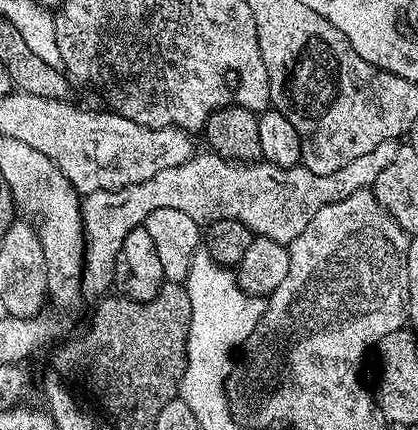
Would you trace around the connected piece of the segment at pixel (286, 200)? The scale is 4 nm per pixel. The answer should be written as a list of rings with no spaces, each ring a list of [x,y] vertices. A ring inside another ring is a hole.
[[[398,139],[383,140],[383,144],[378,144],[371,152],[366,152],[363,156],[351,160],[347,168],[339,168],[339,172],[330,174],[316,174],[302,165],[279,168],[264,160],[246,164],[220,158],[218,154],[212,152],[204,152],[205,154],[197,152],[191,160],[187,160],[187,164],[175,164],[175,168],[163,168],[163,172],[151,176],[151,180],[124,186],[122,190],[96,190],[86,194],[81,199],[85,265],[81,276],[80,293],[101,296],[108,291],[105,289],[113,286],[113,269],[117,263],[119,248],[123,248],[123,240],[127,240],[127,232],[142,225],[147,220],[147,216],[155,212],[155,208],[176,208],[178,212],[184,212],[186,216],[191,216],[191,220],[199,224],[210,224],[219,220],[241,221],[253,231],[254,235],[288,244],[295,240],[295,236],[299,236],[299,232],[303,232],[303,228],[309,226],[311,216],[315,216],[319,208],[333,204],[335,200],[343,200],[351,196],[351,192],[372,188],[379,172],[383,172],[383,168],[387,168],[387,164],[395,160],[398,145]]]

